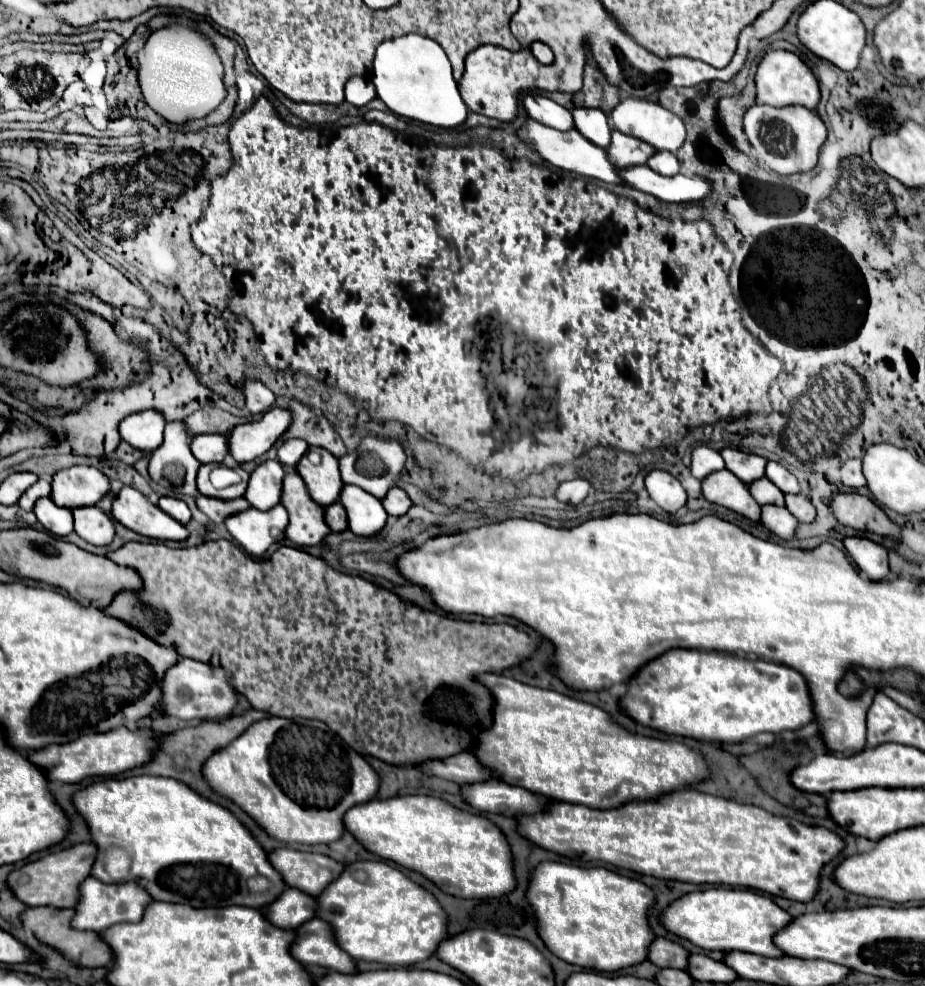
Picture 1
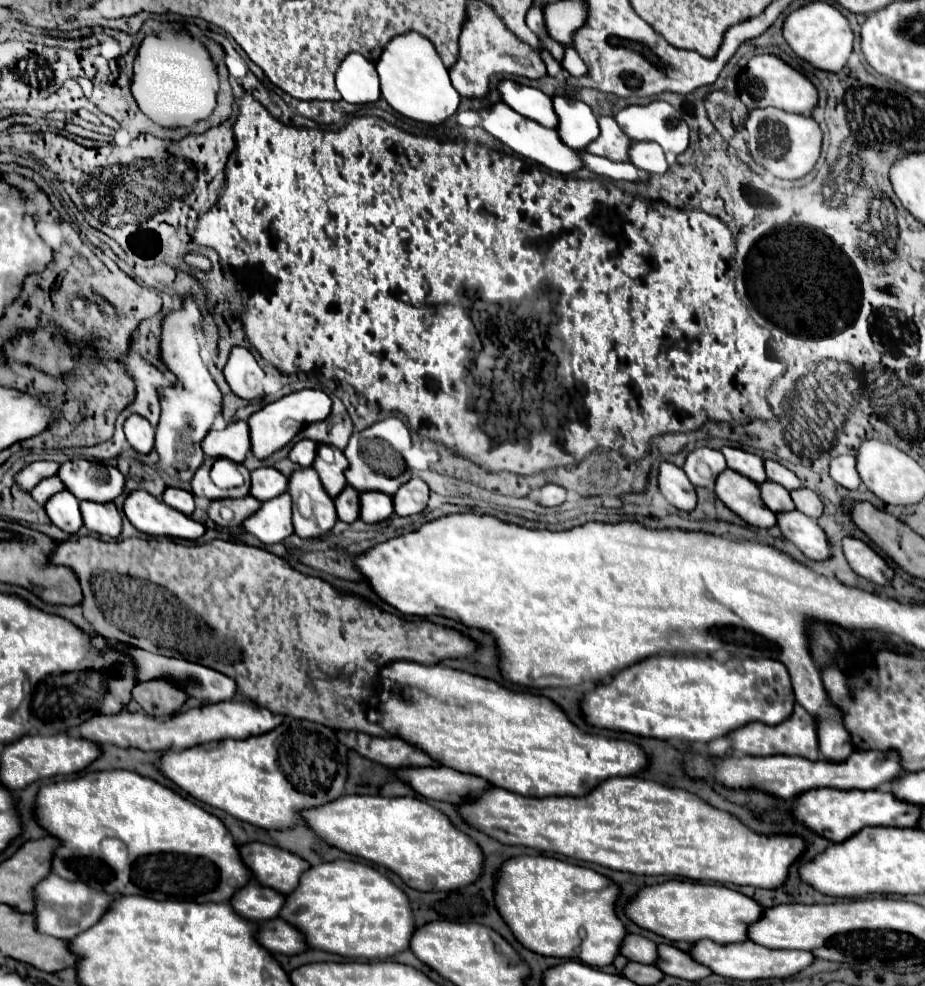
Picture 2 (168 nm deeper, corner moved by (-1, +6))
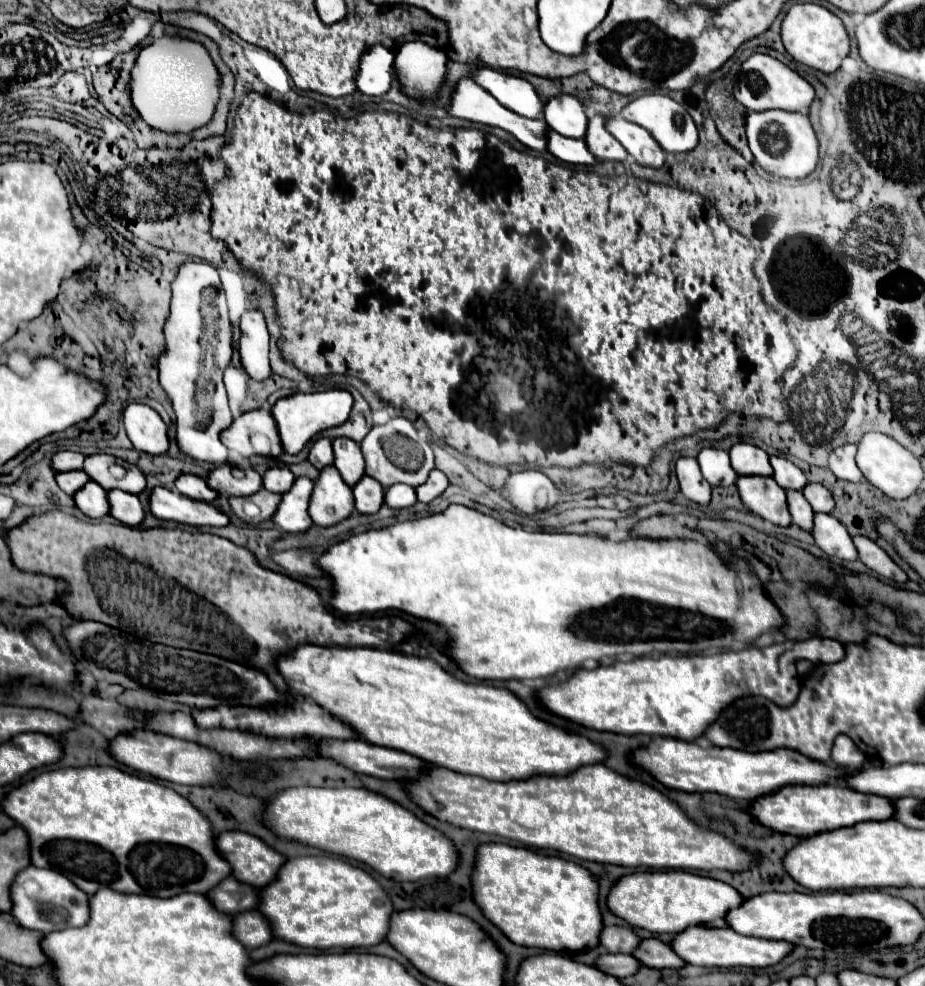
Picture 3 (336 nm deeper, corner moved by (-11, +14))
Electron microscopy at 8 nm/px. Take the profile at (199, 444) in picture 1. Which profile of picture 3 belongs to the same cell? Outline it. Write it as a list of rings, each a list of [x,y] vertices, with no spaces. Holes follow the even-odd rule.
[[[251,410],[233,420],[231,428],[227,432],[221,432],[221,440],[229,450],[239,452],[241,456],[255,456],[255,454],[267,454],[267,456],[281,456],[283,446],[279,440],[279,430],[273,420],[273,414],[269,410]],[[257,438],[265,438],[269,448],[261,450],[257,446]]]

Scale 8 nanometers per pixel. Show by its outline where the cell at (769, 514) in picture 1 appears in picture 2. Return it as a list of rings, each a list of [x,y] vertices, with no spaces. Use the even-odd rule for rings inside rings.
[[[777,512],[777,526],[783,538],[791,540],[807,558],[811,560],[827,560],[831,550],[825,532],[817,526],[815,520],[801,516],[801,512]]]

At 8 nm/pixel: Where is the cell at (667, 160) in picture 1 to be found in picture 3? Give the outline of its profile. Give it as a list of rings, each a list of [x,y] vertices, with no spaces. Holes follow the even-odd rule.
[[[621,116],[607,118],[605,128],[623,144],[623,148],[637,160],[637,164],[649,168],[661,168],[665,164],[665,152],[659,150],[659,144],[651,140],[651,134],[645,132],[645,128],[639,128]]]

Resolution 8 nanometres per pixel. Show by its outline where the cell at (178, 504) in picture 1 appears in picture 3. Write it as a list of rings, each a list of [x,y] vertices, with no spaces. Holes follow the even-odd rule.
[[[181,474],[175,482],[175,488],[193,500],[203,500],[203,502],[213,502],[219,494],[207,486],[207,480],[197,474]]]

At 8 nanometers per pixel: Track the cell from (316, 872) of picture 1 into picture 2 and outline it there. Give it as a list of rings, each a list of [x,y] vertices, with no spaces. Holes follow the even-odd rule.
[[[261,842],[241,846],[241,854],[245,864],[253,868],[259,884],[277,888],[285,894],[291,894],[299,886],[301,874],[311,868],[309,862],[301,856],[279,846],[269,846]]]

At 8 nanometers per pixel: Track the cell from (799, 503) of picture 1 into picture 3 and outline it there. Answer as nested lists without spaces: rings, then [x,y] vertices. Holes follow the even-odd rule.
[[[807,484],[803,488],[803,496],[807,498],[807,502],[811,504],[811,508],[815,512],[825,512],[829,514],[833,510],[833,496],[831,492],[823,486],[823,484]]]

